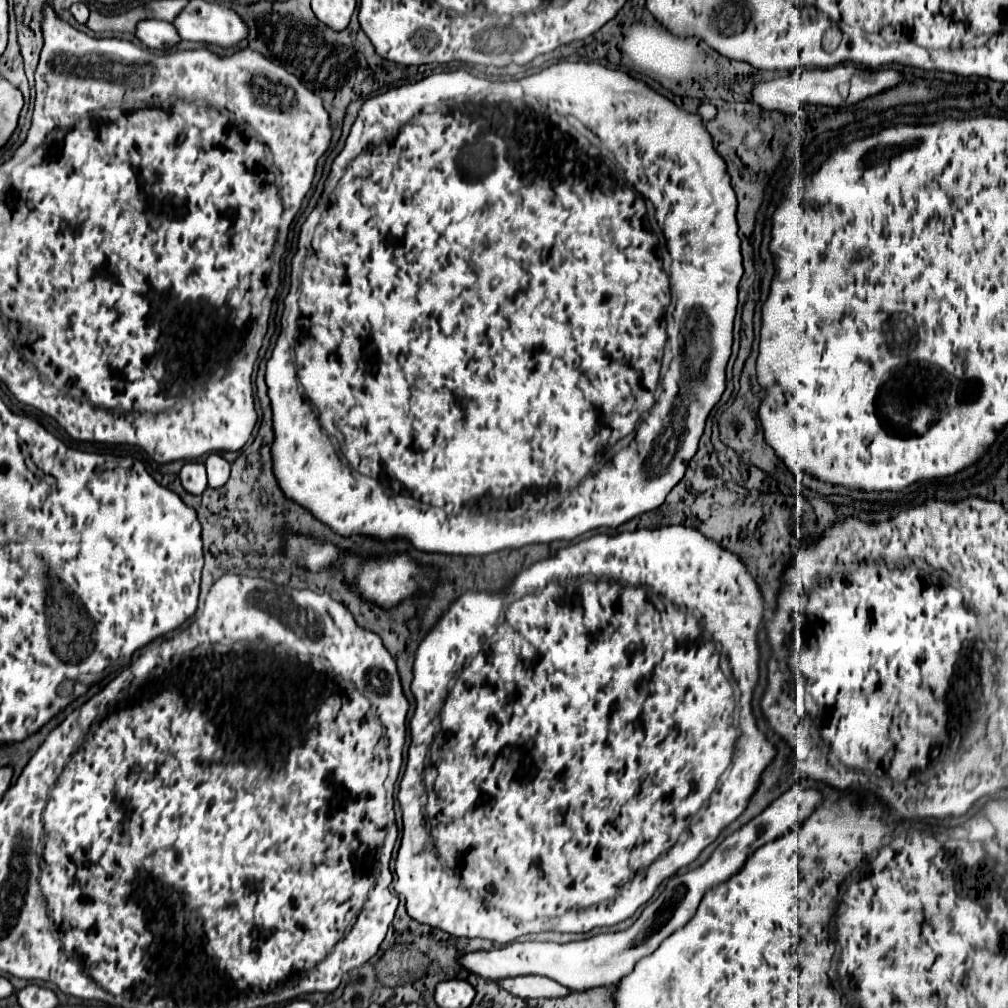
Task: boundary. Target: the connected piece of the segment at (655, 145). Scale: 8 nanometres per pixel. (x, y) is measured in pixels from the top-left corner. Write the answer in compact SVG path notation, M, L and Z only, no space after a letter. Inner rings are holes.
M559 62L559 64L553 64L553 66L549 66L549 68L545 68L545 70L541 70L541 72L537 72L537 74L533 74L533 76L527 76L527 78L521 78L521 80L513 80L513 82L491 82L491 80L485 80L485 78L481 78L481 80L483 80L483 82L477 82L477 90L475 90L475 92L473 92L473 98L465 98L465 96L469 96L469 94L471 94L471 92L469 92L469 88L467 88L467 86L469 86L469 74L467 74L467 72L463 72L463 70L457 70L457 72L455 72L455 70L444 70L444 71L446 71L446 72L447 72L447 74L438 74L438 73L441 73L441 72L437 72L437 73L433 73L433 76L429 76L429 78L426 78L426 77L425 77L425 78L423 78L423 79L422 79L422 80L421 80L421 82L416 82L416 83L414 83L414 84L407 84L407 86L400 86L400 87L397 87L397 88L395 88L395 90L389 90L389 92L385 92L385 94L381 94L381 96L375 96L375 98L371 98L371 100L367 100L367 102L365 102L365 104L363 104L363 108L361 108L361 112L359 112L359 116L357 116L357 122L355 122L355 124L353 124L353 128L351 128L351 132L349 132L349 138L347 138L347 142L345 142L345 148L343 148L343 150L341 150L341 154L339 154L339 156L337 156L337 158L335 158L335 162L333 162L333 166L331 166L331 170L330 170L330 174L329 174L329 177L328 177L328 179L327 179L327 180L326 180L326 182L325 182L325 186L324 186L324 187L325 187L325 188L326 188L326 183L333 183L333 184L334 184L334 183L336 183L336 182L337 182L337 188L335 188L335 190L333 190L333 194L331 194L331 200L329 200L329 208L327 208L327 210L325 210L325 209L314 209L314 210L313 210L313 211L312 211L312 212L311 212L311 213L310 213L310 215L309 215L309 216L308 216L308 217L307 217L307 219L306 219L306 221L305 221L305 222L304 222L304 223L303 223L303 225L302 225L302 226L301 226L301 230L300 230L300 234L299 234L299 240L298 240L298 248L301 248L301 247L303 247L303 248L306 248L306 249L308 249L308 248L309 248L309 247L310 247L310 243L311 243L311 250L309 250L309 252L307 252L307 258L305 258L305 268L303 268L303 266L302 266L302 265L299 265L299 264L296 264L296 255L295 255L295 256L294 256L294 257L293 257L293 259L292 259L292 263L291 263L291 274L290 274L290 282L291 282L291 283L290 283L290 289L289 289L289 293L288 293L288 295L287 295L287 297L286 297L286 298L285 298L285 300L284 300L284 304L285 304L285 308L292 308L292 309L287 309L287 310L293 310L293 311L291 311L291 312L294 312L294 310L296 310L296 309L298 309L298 299L299 299L299 306L301 306L301 326L299 326L299 332L301 332L301 334L299 334L299 340L297 340L297 356L295 356L295 360L297 360L297 368L295 368L295 362L293 362L293 356L291 356L291 352L289 352L289 348L287 348L287 338L285 338L285 336L279 336L279 340L277 340L277 344L275 344L275 350L273 350L273 356L271 356L271 358L269 358L269 362L267 362L267 374L265 374L265 380L267 380L267 386L269 386L269 398L271 398L271 408L273 408L273 428L275 428L275 442L273 442L273 462L275 462L275 466L273 466L273 470L275 470L275 472L277 472L277 480L281 480L281 488L285 488L285 494L287 494L287 496L289 496L289 498L291 498L291 500L297 500L297 502L299 502L299 504L301 504L301 506L305 506L305 508L309 508L309 510L311 510L311 512L313 512L313 514L315 514L315 516L317 516L317 518L319 518L319 520L321 520L321 522L323 522L323 524L327 524L327 526L329 526L329 528L331 528L331 530L335 530L335 532L339 532L339 534L343 534L343 536L353 536L353 534L369 534L369 536L379 536L379 538L383 538L383 540L387 540L387 538L393 538L393 536L403 536L403 538L407 538L407 540L409 540L409 542L411 542L411 544L413 544L413 546L415 546L415 548L417 548L417 550L425 550L425 552L443 552L443 554L491 554L491 552L499 552L499 550L505 550L505 548L521 548L521 546L525 546L525 544L539 544L539 542L553 542L553 540L573 540L573 538L577 538L577 536L581 536L581 534L585 534L585 532L589 532L589 530L595 530L595 528L601 528L601 526L609 526L609 528L617 528L617 526L619 526L619 524L623 524L623 522L627 522L627 520L631 520L631 518L635 518L635 516L639 516L639 514L645 514L645 512L649 512L649 510L655 510L655 508L659 508L659 506L661 506L661 504L663 504L663 502L665 502L665 496L667 496L667 494L669 494L669 492L671 492L671 488L673 488L673 486L675 486L675 484L677 484L677 482L679 482L679 480L681 480L681 478L683 478L683 474L685 474L685 468L687 468L687 462L689 462L689 460L691 460L691 458L693 458L693 456L695 456L695 452L697 452L697 444L699 444L699 438L701 438L701 434L703 434L703 428L705 428L705 420L707 420L707 416L709 416L709 412L711 412L711 410L713 410L713 406L715 406L715 404L717 404L717 402L719 402L719 398L721 398L721 394L723 394L723 390L725 390L725 366L727 366L727 360L729 360L729 356L731 356L731 342L733 342L733 320L735 320L735 308L737 308L737 286L739 286L739 280L741 280L741 276L743 276L743 266L741 266L741 242L739 242L739 236L737 236L737 222L735 222L735 210L737 210L737 198L735 198L735 192L733 192L733 188L731 188L731 182L729 182L729 174L727 174L727 166L725 166L725 162L723 162L723 160L721 160L721 156L719 156L719 154L717 154L717 152L715 152L715 148L713 148L713 142L711 142L711 136L709 136L709 132L707 132L707 130L705 130L705 128L703 128L703 124L701 124L701 118L699 118L699 116L693 116L693 114L687 114L687 112L683 112L683 110L681 110L681 108L677 108L677 106L675 106L675 104L673 104L673 102L669 102L669 100L667 100L667 98L663 98L663 96L661 96L661 94L657 94L657 92L655 92L655 90L651 90L651 88L649 88L649 86L645 86L645 84L643 84L643 82L639 82L639 80L633 80L633 78L631 78L631 76L629 76L629 74L625 74L625 72L621 72L621 70L611 70L611 68L605 68L605 66L599 66L599 64L587 64L587 62ZM515 84L525 84L525 98L523 98L523 108L519 108L519 112L517 112L517 108L513 108L513 94L515 94ZM645 198L647 198L647 200L649 200L649 202L651 202L651 204L653 204L653 208L655 208L655 220L657 220L657 224L659 224L659 226L661 226L661 230L663 230L663 236L665 236L665 240L667 240L667 248L669 248L669 254L671 254L671 258L673 258L673 292L675 292L675 298L677 298L677 322L679 322L679 324L683 324L683 330L685 330L685 336L687 336L687 338L685 338L685 336L683 336L683 338L681 338L681 342L679 342L679 344L677 344L677 350L675 350L675 356L673 356L673 360L671 360L671 364L669 364L669 368L667 368L667 372L665 372L665 376L663 376L663 380L661 380L661 396L659 396L659 400L657 400L657 402L655 402L655 398L653 398L653 392L655 392L655 388L657 388L657 382L659 382L659 368L661 368L661 358L663 358L663 356L657 356L657 256L659 256L659 254L657 254L657 242L659 242L659 238L657 238L657 236L655 236L655 232L653 232L653 230L651 230L651 226L647 226L647 206L645 206ZM299 380L301 380L301 384L303 384L303 388L305 388L305 392L307 392L307 396L309 396L309 400L311 400L311 402L313 402L313 404L315 404L315 406L317 406L317 410L319 410L319 416L317 416L317 410L315 410L315 408L313 408L313 404L311 404L311 402L309 402L309 400L307 400L307 398L305 398L305 396L303 396L303 394L299 394ZM645 410L649 410L649 412L647 412L647 418L645 418L645 424L639 424L639 428L637 428L637 432L635 432L635 436L633 436L633 440L631 440L631 442L629 442L629 446L627 446L627 448L621 448L621 450L619 450L619 452L617 452L617 454L615 454L615 456L613 456L613 458L609 458L609 464L605 464L605 466L603 466L603 468L601 468L601 470L599 470L599 472L597 472L597 474L589 474L589 470L591 470L591 466L593 466L593 464L597 464L597 460L595 460L595 458L597 458L597 456L599 456L599 454L603 454L603 452L601 452L601 450L603 450L603 446L605 446L605 448L607 448L607 446L613 446L613 444L615 444L615 442L617 442L617 440L619 440L619 438L621 438L621 436L625 436L625 434L631 434L631 432L633 432L633 430L635 430L635 426L637 426L637 422L639 422L639 416L641 416L641 412L645 412ZM601 414L603 414L603 416L607 416L607 414L611 414L611 416L613 416L613 418L615 418L615 416L621 416L621 418L617 418L617 420L619 420L619 422L617 422L617 424L615 424L615 426L613 426L613 418L611 418L611 420L609 420L609 418L605 418L605 420L599 420L599 422L595 422L595 424L593 424L593 420L595 420L595 418L601 418ZM329 434L331 434L331 436L335 436L335 440L337 440L337 442L339 442L339 448L341 448L341 454L343 454L343 456L341 456L341 454L339 454L339 452L337 452L337 450L335 450L335 444L333 444L333 440L331 440L331 436L329 436Z

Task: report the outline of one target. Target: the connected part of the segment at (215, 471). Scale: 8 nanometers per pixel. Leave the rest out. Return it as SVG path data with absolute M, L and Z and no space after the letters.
M209 454L209 458L205 460L205 468L207 468L207 478L211 488L221 488L227 484L231 464L225 458L221 458L219 454Z

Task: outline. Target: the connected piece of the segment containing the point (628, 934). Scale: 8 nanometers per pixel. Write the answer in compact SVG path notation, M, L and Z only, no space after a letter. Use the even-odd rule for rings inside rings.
M795 784L789 792L777 798L767 810L763 810L757 818L753 818L741 830L733 832L727 840L723 840L703 866L687 874L673 876L667 882L665 890L659 894L659 898L647 904L647 908L637 918L637 922L625 932L597 934L589 940L579 940L579 942L569 942L569 944L511 942L511 944L505 944L505 946L499 946L487 952L479 950L479 952L463 954L459 958L459 964L465 970L477 976L483 976L483 978L491 978L491 980L507 978L507 976L521 976L521 974L539 974L571 990L587 990L587 988L595 988L603 984L615 984L617 980L627 976L641 958L653 954L665 938L669 938L675 930L683 928L693 918L705 892L709 892L711 888L723 884L725 880L741 872L747 858L757 848L769 844L769 840L777 840L785 836L797 822L804 822L815 810L819 798L821 794L817 790L805 788L803 784Z

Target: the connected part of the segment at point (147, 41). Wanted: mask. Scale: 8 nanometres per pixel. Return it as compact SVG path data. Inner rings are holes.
M141 20L137 24L135 36L147 48L153 48L153 50L163 50L163 48L169 48L179 42L179 36L177 36L173 24L163 22L163 20Z

